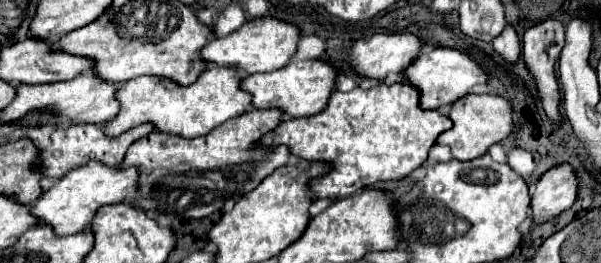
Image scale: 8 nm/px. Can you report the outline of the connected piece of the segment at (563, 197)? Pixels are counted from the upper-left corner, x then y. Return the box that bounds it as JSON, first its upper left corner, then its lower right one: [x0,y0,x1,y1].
[530,165,578,225]

